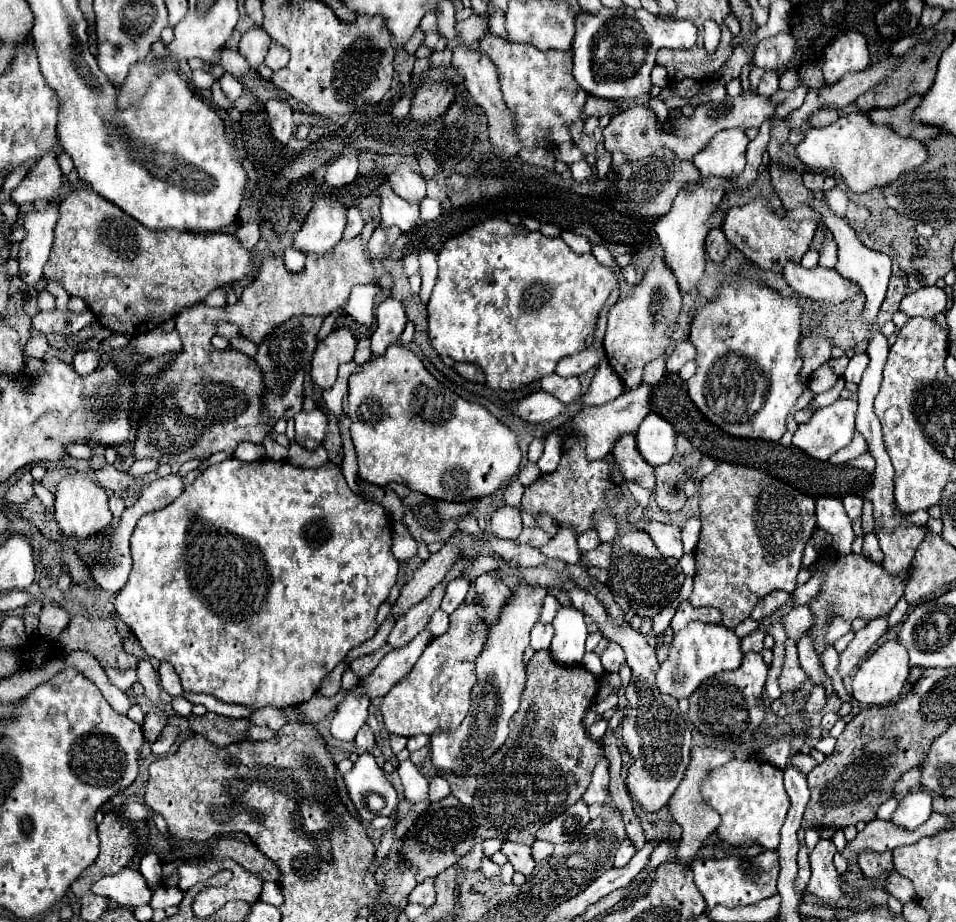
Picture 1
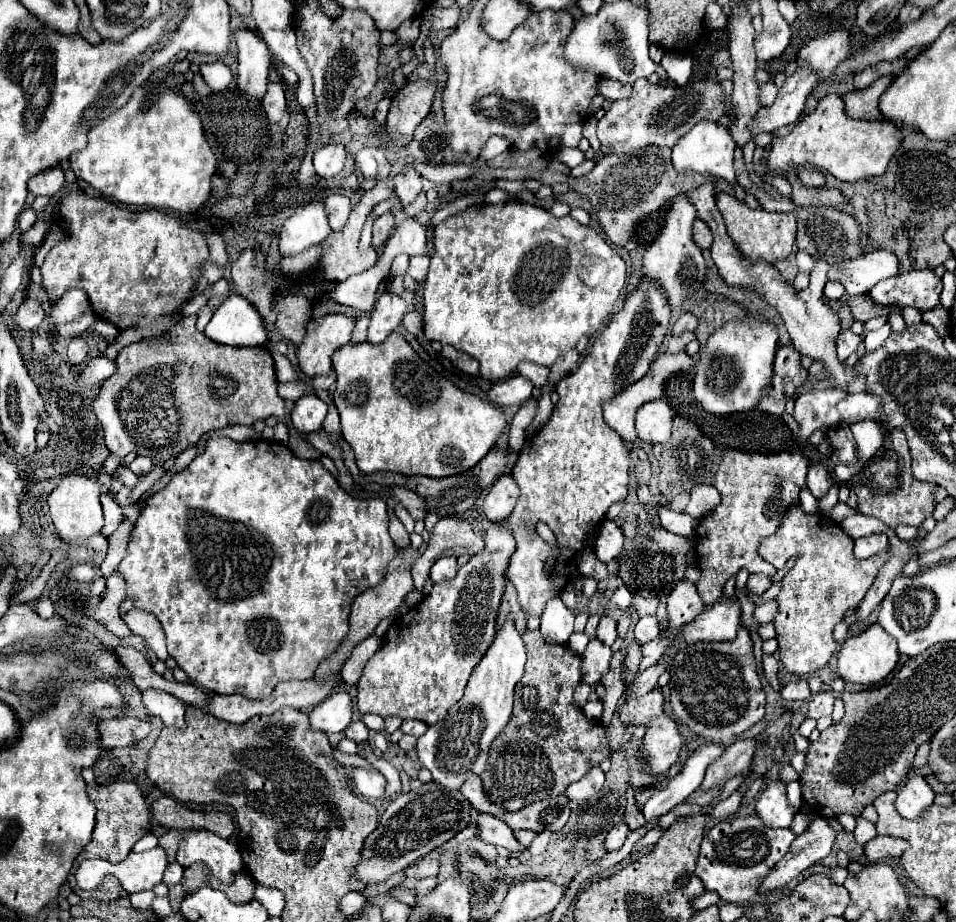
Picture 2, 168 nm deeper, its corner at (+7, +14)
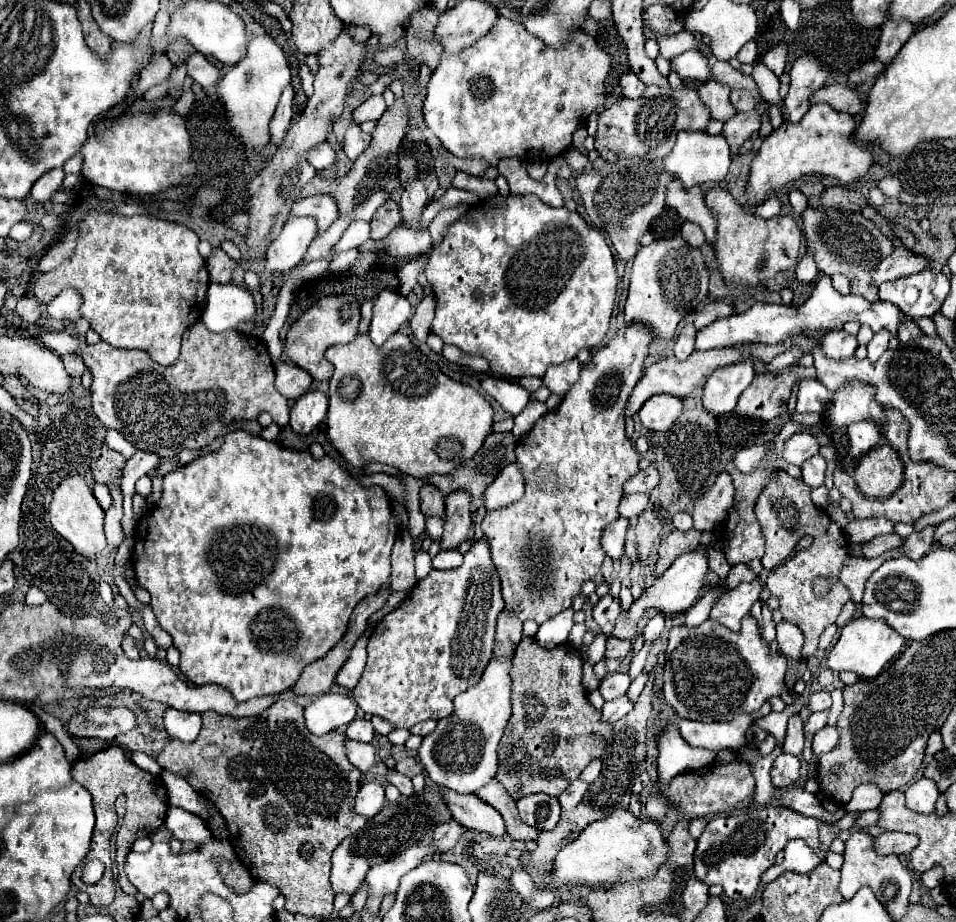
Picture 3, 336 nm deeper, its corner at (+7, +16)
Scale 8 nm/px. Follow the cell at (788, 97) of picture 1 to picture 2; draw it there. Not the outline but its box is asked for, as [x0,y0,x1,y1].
[758,82,778,106]

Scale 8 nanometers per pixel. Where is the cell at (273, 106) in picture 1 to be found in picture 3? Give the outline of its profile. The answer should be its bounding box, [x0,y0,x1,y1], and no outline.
[270,84,294,146]

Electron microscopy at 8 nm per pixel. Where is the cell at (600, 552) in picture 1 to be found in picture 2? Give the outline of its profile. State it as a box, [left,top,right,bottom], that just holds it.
[594,520,624,562]

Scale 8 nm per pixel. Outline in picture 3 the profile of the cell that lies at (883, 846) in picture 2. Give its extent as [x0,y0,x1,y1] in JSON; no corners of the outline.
[874,832,918,856]

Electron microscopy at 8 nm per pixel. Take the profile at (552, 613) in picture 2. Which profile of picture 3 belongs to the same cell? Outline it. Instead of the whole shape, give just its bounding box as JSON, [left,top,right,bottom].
[536,608,574,648]

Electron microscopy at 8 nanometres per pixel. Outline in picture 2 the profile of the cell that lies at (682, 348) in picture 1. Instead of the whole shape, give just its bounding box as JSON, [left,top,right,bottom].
[668,332,694,354]

